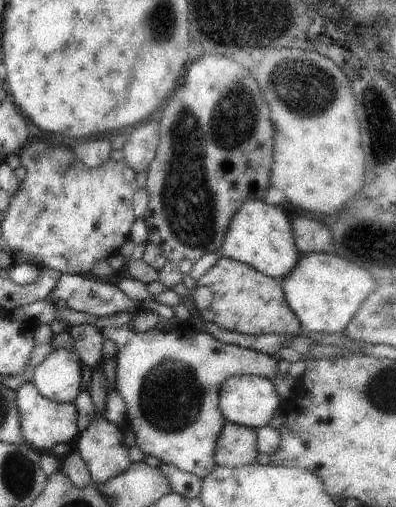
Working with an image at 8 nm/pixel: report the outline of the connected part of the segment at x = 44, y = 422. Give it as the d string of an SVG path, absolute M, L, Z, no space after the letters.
M24 383L22 387L16 389L16 405L20 413L20 423L22 423L22 437L26 443L40 453L51 452L54 445L58 443L67 443L73 446L74 440L81 433L76 422L78 417L77 408L72 403L58 403L44 397L36 386L30 383Z

